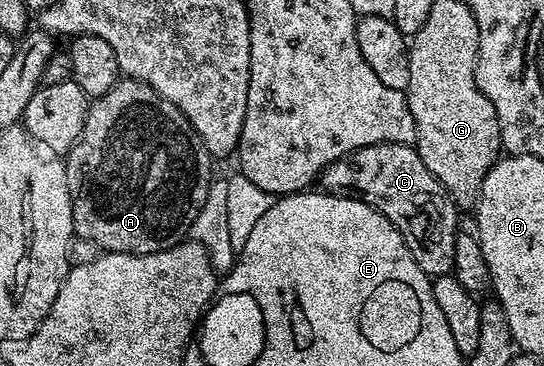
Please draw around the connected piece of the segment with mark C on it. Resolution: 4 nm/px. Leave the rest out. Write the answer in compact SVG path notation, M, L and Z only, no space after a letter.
M381 141L378 145L355 149L348 159L333 161L322 170L320 185L323 190L332 193L357 195L361 200L371 202L379 213L398 226L407 245L418 252L418 266L431 278L453 270L454 248L460 232L460 209L448 196L441 180L428 171L413 144Z

